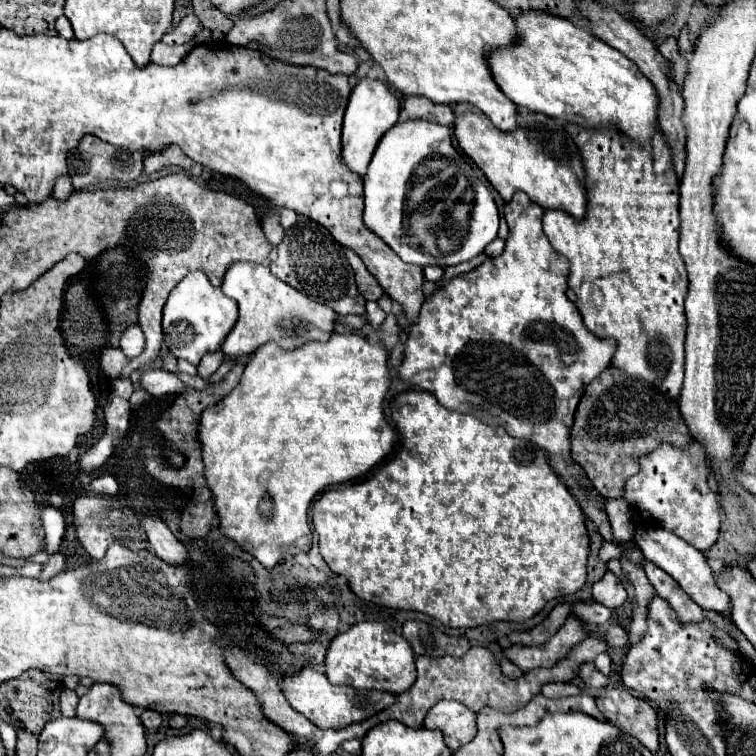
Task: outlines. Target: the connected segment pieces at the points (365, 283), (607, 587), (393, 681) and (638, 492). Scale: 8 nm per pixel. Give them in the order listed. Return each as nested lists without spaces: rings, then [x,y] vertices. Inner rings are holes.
[[[344,247],[344,253],[346,253],[346,257],[348,257],[348,261],[350,261],[350,265],[352,265],[354,273],[356,273],[356,283],[358,283],[360,293],[362,293],[368,301],[378,301],[378,297],[382,295],[382,287],[380,287],[380,283],[376,281],[376,277],[366,269],[366,265],[362,263],[362,259],[360,259],[352,249]]]
[[[606,573],[600,581],[596,581],[592,589],[592,599],[606,605],[608,609],[618,609],[626,601],[624,585],[620,585],[620,579],[614,573]]]
[[[362,621],[330,641],[326,653],[326,677],[334,685],[350,685],[358,689],[382,689],[398,695],[410,689],[416,679],[414,651],[402,635],[384,622]]]
[[[660,443],[652,453],[638,457],[640,471],[624,481],[622,499],[638,513],[646,513],[650,523],[678,535],[700,551],[710,549],[718,539],[720,501],[708,485],[708,465],[700,445],[676,447]]]

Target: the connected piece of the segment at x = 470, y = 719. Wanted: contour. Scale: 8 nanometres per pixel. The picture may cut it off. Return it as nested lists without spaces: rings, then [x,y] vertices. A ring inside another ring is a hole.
[[[440,701],[436,703],[426,719],[424,727],[440,729],[444,733],[446,745],[456,751],[460,745],[468,743],[476,735],[476,713],[464,707],[458,701]]]

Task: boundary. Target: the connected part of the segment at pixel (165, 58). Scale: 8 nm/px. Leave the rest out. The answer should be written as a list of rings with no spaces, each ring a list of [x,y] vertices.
[[[190,41],[190,43],[184,43],[184,45],[164,45],[164,43],[156,43],[154,49],[152,49],[152,61],[158,63],[158,65],[174,65],[174,63],[180,63],[180,59],[184,59],[190,49],[198,45],[198,41]]]

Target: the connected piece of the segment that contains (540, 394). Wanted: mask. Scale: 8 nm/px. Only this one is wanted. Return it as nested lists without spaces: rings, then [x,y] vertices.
[[[516,193],[516,197],[506,203],[504,219],[510,227],[510,235],[504,253],[454,277],[422,303],[418,323],[410,329],[398,375],[420,389],[434,393],[440,405],[452,411],[468,411],[474,405],[480,405],[486,421],[502,423],[514,437],[532,439],[546,449],[556,473],[560,473],[576,499],[582,501],[582,511],[598,525],[598,533],[606,541],[612,541],[608,515],[600,511],[596,503],[588,501],[576,483],[582,467],[576,465],[570,455],[570,427],[584,387],[610,365],[616,345],[592,337],[592,333],[586,331],[578,309],[568,301],[568,263],[552,249],[544,235],[542,215],[544,209],[532,203],[524,193]]]

